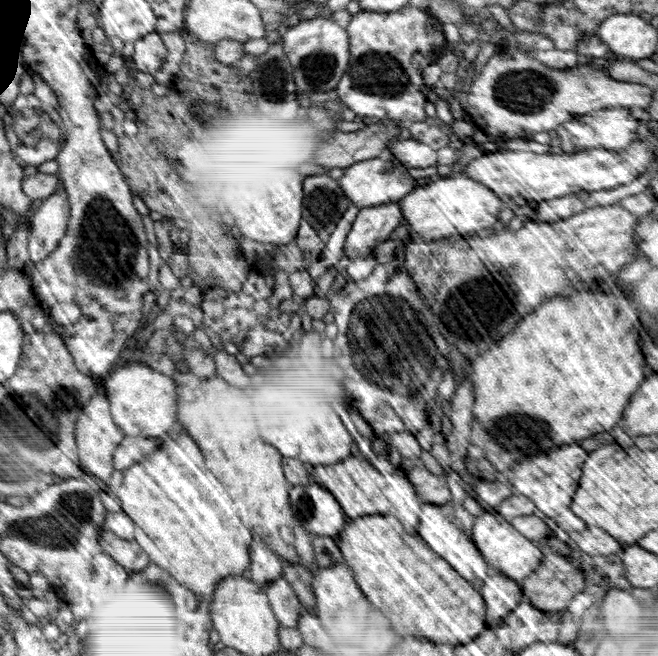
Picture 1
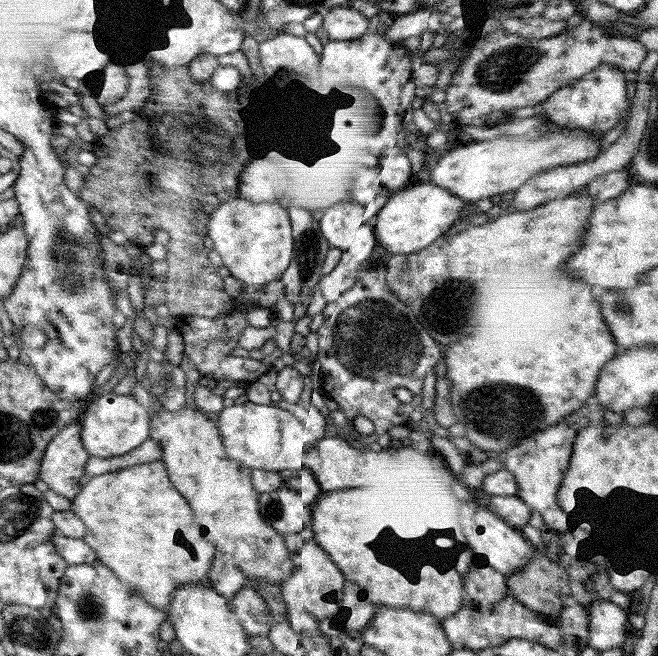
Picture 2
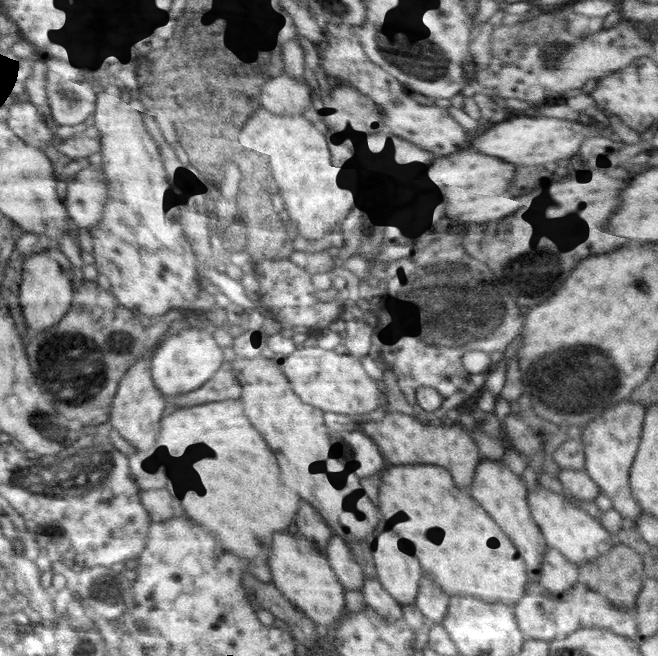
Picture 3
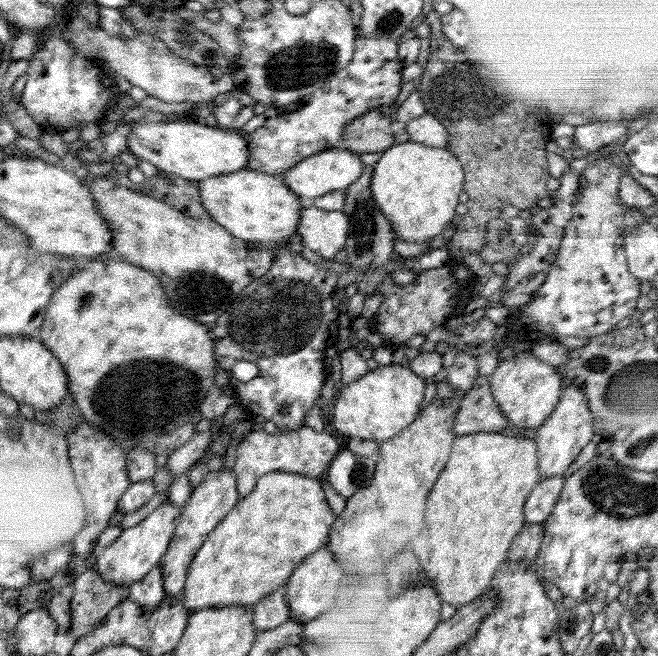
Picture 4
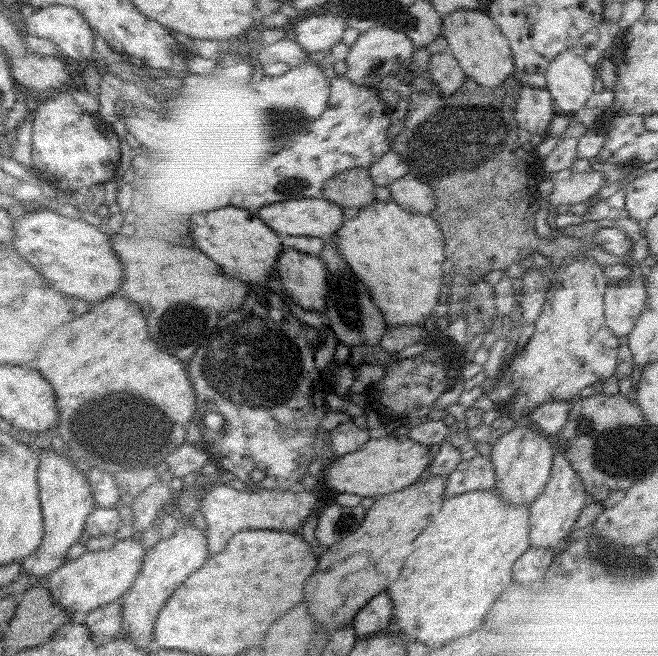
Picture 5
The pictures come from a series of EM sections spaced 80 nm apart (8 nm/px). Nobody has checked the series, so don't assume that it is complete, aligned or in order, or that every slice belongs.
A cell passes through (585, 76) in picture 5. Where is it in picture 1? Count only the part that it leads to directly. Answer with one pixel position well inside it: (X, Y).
(127, 16)

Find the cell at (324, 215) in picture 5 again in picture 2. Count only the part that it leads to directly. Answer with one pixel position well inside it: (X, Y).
(344, 224)

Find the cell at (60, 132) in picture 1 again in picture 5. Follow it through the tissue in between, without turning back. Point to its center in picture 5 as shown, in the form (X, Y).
(645, 197)

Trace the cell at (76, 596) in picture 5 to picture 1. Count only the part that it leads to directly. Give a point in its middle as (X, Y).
(511, 554)

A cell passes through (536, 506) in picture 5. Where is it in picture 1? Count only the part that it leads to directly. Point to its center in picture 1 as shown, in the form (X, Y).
(98, 436)

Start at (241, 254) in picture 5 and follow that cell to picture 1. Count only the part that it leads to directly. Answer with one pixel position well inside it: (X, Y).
(454, 204)

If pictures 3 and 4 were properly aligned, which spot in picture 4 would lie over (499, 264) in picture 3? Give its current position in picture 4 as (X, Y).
(234, 282)

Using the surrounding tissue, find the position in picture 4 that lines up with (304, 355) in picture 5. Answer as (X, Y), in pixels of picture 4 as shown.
(323, 300)

